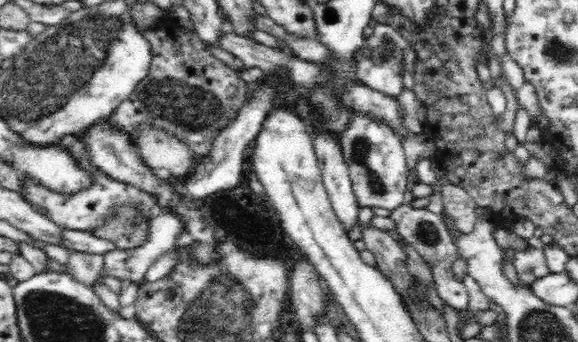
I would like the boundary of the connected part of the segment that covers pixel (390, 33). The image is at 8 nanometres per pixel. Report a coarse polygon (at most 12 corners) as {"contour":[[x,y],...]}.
{"contour":[[377,23],[365,43],[371,53],[355,76],[398,96],[405,88],[400,60],[409,42]]}

